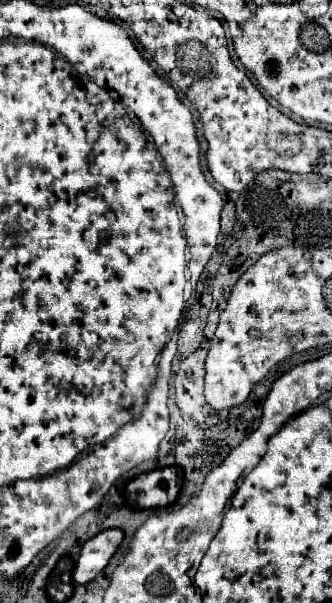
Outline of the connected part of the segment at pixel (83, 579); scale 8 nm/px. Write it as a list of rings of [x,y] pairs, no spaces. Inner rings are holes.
[[[117,528],[103,530],[91,540],[83,544],[81,556],[77,560],[77,568],[73,574],[73,580],[77,584],[87,584],[95,580],[109,564],[109,560],[117,554],[119,546],[123,542],[123,532]]]

